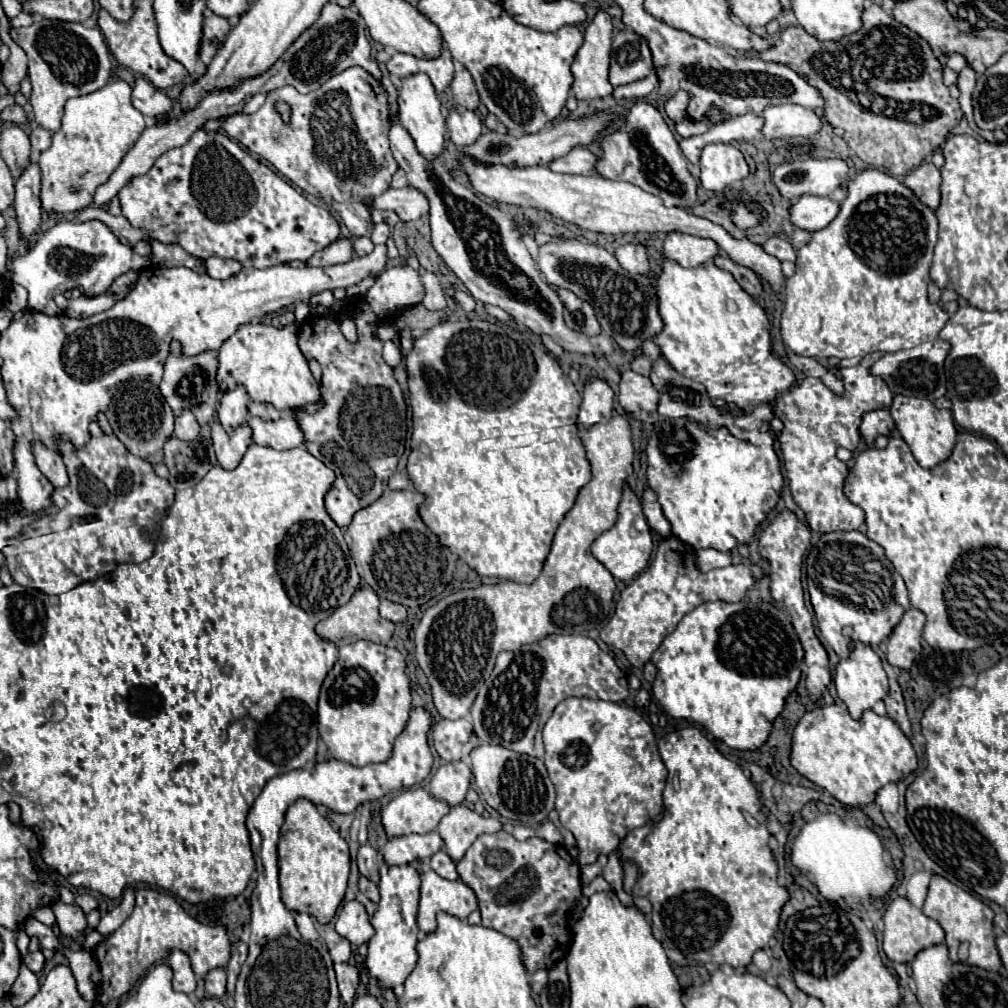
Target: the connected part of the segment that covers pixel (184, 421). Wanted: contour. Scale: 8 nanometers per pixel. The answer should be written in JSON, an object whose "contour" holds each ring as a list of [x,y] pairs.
{"contour":[[[184,411],[184,413],[176,419],[174,435],[180,437],[182,441],[194,441],[194,439],[200,435],[200,425],[198,425],[196,417],[192,415],[192,411]]]}

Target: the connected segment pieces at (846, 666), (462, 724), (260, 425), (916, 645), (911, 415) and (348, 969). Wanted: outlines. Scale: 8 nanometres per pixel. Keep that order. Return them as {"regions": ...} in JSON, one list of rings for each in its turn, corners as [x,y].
{"regions":[[[[854,641],[850,657],[842,659],[836,665],[834,685],[836,685],[838,697],[846,703],[846,707],[854,719],[862,719],[864,711],[872,709],[878,701],[882,701],[888,695],[888,677],[886,677],[880,657],[874,653],[874,649],[870,645],[860,643],[860,641]]],[[[442,719],[432,725],[432,745],[444,761],[460,761],[476,747],[472,723],[466,719]]],[[[292,413],[278,421],[262,421],[260,417],[250,417],[248,427],[252,429],[252,441],[272,449],[292,449],[304,447],[304,437],[296,425]]],[[[910,607],[900,625],[888,637],[888,663],[892,667],[910,671],[914,659],[922,651],[922,631],[926,625],[926,615],[914,607]]],[[[894,395],[894,401],[892,401],[888,411],[890,411],[902,439],[908,443],[908,447],[914,453],[916,461],[924,469],[932,469],[932,467],[936,467],[940,461],[944,461],[948,457],[948,453],[952,451],[952,445],[956,443],[956,435],[958,435],[952,413],[948,409],[938,409],[928,399]]],[[[336,963],[334,969],[336,969],[338,987],[340,987],[340,1001],[346,1005],[352,1005],[356,987],[358,987],[358,969],[350,963]]]]}

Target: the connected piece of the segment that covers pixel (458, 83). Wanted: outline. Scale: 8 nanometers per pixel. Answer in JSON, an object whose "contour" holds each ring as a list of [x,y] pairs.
{"contour":[[[458,65],[456,73],[454,73],[450,91],[452,91],[454,103],[458,103],[458,105],[462,105],[466,109],[476,109],[478,103],[480,103],[480,97],[478,97],[478,91],[476,91],[472,73],[466,67],[462,67],[462,65]]]}

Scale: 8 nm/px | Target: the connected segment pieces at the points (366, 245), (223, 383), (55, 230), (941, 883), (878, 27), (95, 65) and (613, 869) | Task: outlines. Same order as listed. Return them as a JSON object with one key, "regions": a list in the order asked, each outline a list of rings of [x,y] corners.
{"regions":[[[[356,237],[354,239],[354,251],[356,251],[356,255],[368,255],[370,251],[374,249],[374,243],[368,239],[368,237]]],[[[246,323],[238,335],[232,335],[218,351],[218,371],[216,385],[220,391],[232,391],[238,385],[244,385],[250,401],[264,401],[276,409],[298,409],[320,397],[318,383],[314,381],[308,361],[298,349],[296,343],[298,325],[258,325]]],[[[92,219],[92,221],[84,221],[84,223],[76,223],[76,221],[60,221],[56,223],[52,229],[48,229],[36,243],[34,247],[16,257],[12,261],[12,281],[26,287],[28,291],[28,309],[32,311],[40,311],[40,313],[48,313],[48,315],[54,315],[54,301],[52,297],[56,293],[66,293],[70,289],[80,289],[80,293],[88,295],[88,297],[94,297],[94,295],[100,295],[104,293],[112,281],[116,277],[120,277],[122,273],[128,273],[128,271],[136,271],[140,273],[142,269],[150,267],[152,265],[152,259],[150,259],[150,245],[146,241],[140,241],[136,243],[134,247],[122,243],[112,231],[108,225],[104,225],[102,221],[98,219]]],[[[932,877],[928,897],[922,909],[930,919],[938,921],[946,933],[946,947],[950,959],[956,963],[966,963],[974,967],[982,967],[986,971],[1000,971],[1002,961],[996,949],[996,935],[994,935],[994,911],[982,903],[978,897],[970,895],[968,891],[956,887],[944,877]]],[[[872,5],[862,13],[864,27],[858,35],[854,35],[854,61],[850,57],[848,47],[852,45],[848,39],[844,41],[818,41],[816,37],[808,35],[804,27],[784,27],[780,31],[778,41],[770,43],[764,51],[744,51],[746,57],[762,59],[762,61],[776,61],[788,65],[796,73],[800,73],[808,83],[816,85],[828,105],[824,107],[824,117],[834,127],[844,129],[844,141],[848,147],[870,167],[884,169],[894,177],[902,177],[914,167],[918,167],[926,157],[930,157],[938,147],[944,145],[950,131],[960,123],[962,109],[956,99],[950,97],[948,87],[942,83],[942,65],[938,63],[936,55],[932,53],[930,45],[912,33],[908,27],[900,25],[892,19],[880,5]]],[[[36,17],[28,27],[12,27],[10,37],[28,57],[28,77],[32,83],[30,105],[34,109],[34,119],[52,133],[60,129],[64,105],[70,97],[92,93],[112,79],[110,53],[96,27],[90,29],[82,23]]],[[[616,853],[608,855],[608,865],[604,867],[604,873],[602,877],[610,883],[612,891],[618,895],[620,901],[624,901],[624,905],[630,905],[632,903],[632,895],[628,895],[622,887],[622,881],[624,881],[624,873],[622,873],[622,865],[620,865],[620,857]]]]}

